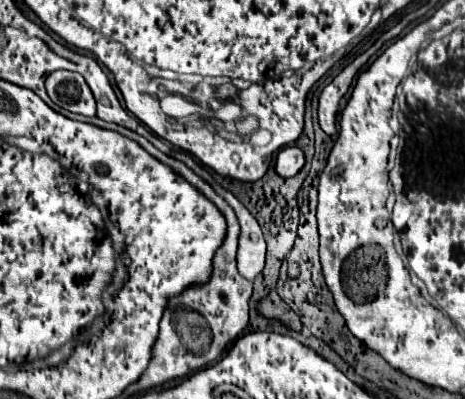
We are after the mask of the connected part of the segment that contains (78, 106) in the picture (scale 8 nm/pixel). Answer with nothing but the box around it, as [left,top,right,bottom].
[45,71,95,115]

